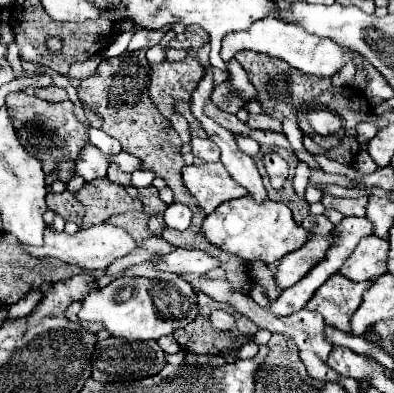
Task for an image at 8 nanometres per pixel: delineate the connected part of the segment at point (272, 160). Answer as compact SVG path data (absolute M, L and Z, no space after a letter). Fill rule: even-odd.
M266 154L264 164L266 164L266 170L270 174L270 184L274 188L282 188L284 180L288 178L288 164L284 160L280 160L278 154Z

